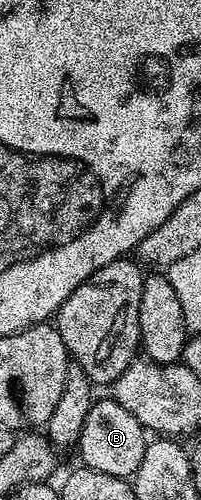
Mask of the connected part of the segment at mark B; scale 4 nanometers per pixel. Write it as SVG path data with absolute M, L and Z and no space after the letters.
M111 399L93 400L90 411L86 415L86 423L80 432L78 450L83 468L102 471L102 475L114 475L131 479L138 471L138 463L142 463L142 455L146 444L146 430L122 403Z

